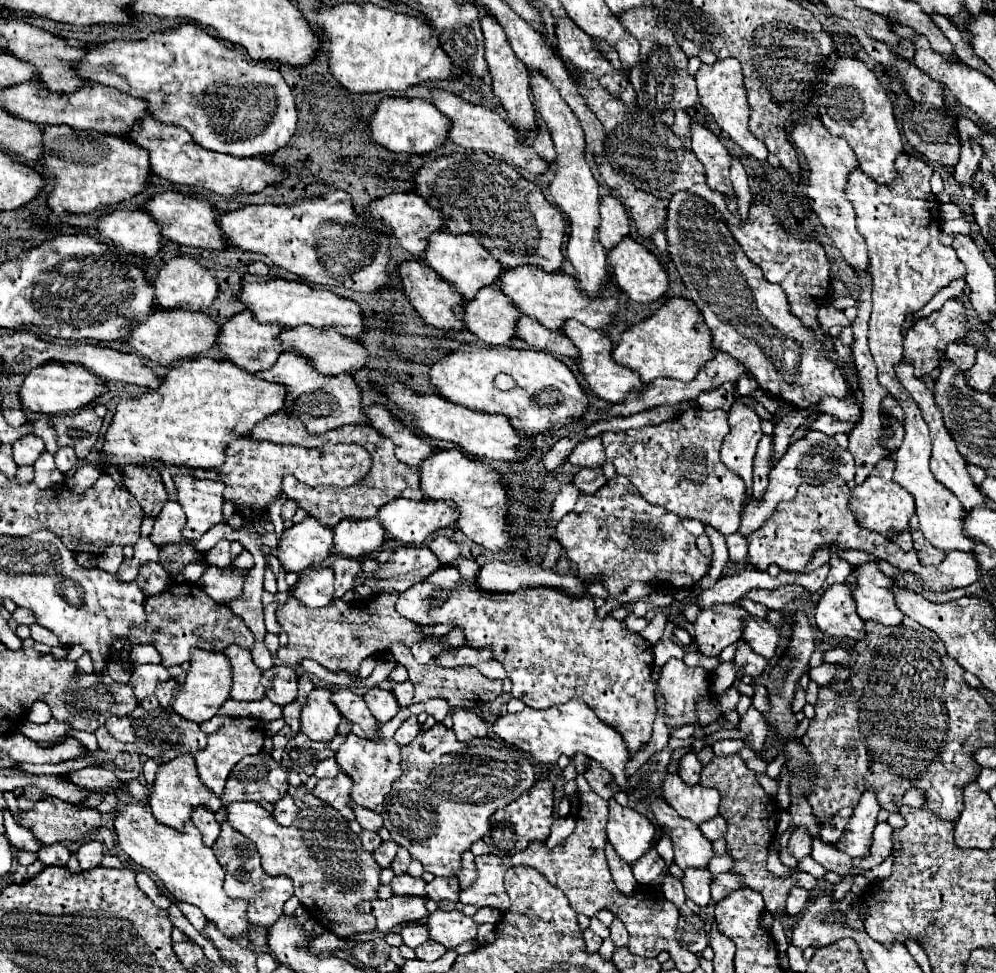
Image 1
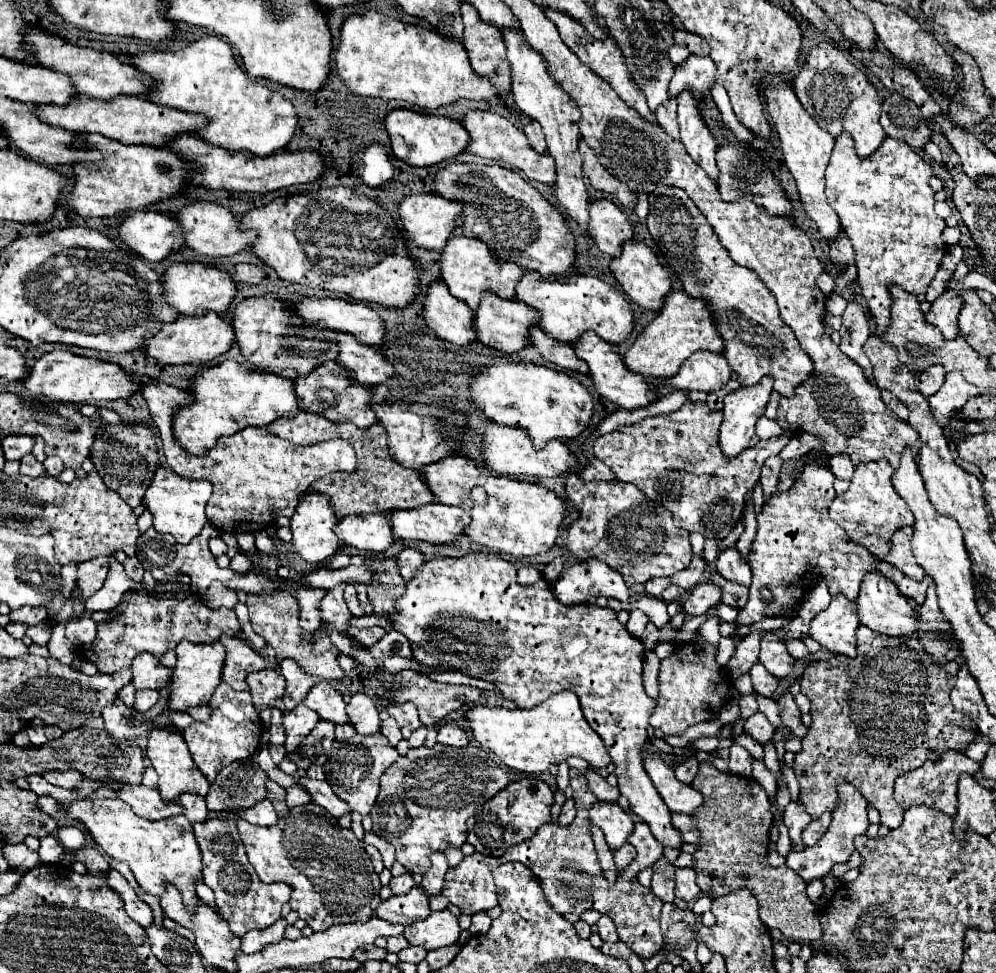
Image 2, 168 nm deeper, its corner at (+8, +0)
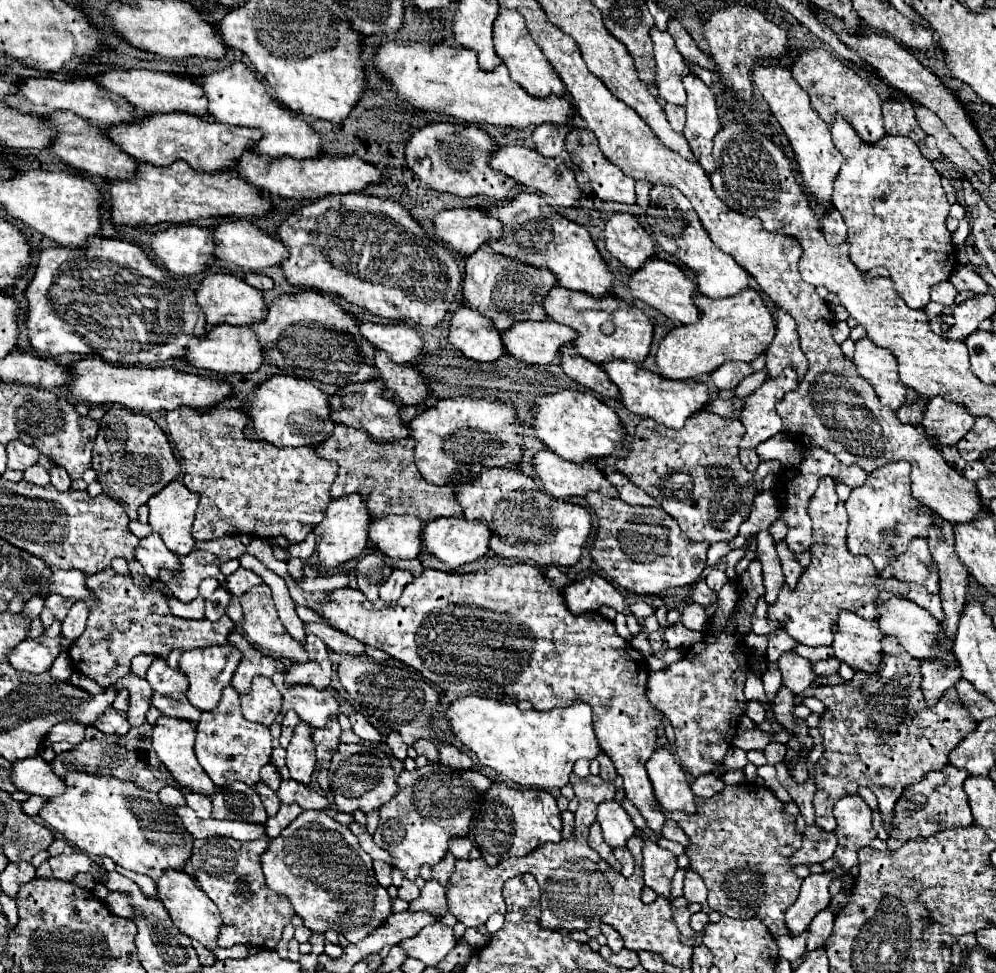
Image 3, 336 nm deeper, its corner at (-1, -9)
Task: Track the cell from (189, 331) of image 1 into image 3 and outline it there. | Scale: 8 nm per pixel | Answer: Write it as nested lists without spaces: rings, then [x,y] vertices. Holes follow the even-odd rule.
[[[218,324],[218,326],[212,326],[204,338],[190,340],[184,360],[200,370],[210,370],[220,374],[250,374],[250,372],[256,372],[264,362],[264,352],[258,342],[258,336],[250,330],[250,326]]]

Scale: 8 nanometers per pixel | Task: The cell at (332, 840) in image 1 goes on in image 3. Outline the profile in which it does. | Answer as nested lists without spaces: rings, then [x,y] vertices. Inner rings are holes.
[[[304,812],[300,818],[290,824],[290,868],[286,864],[286,842],[282,836],[274,838],[270,842],[270,848],[262,854],[262,868],[266,876],[268,888],[274,892],[280,892],[290,898],[296,914],[304,918],[304,926],[310,928],[312,932],[326,932],[328,928],[332,930],[342,930],[346,934],[346,940],[350,944],[364,940],[378,924],[386,922],[386,916],[392,914],[392,900],[386,892],[386,888],[380,888],[374,870],[372,870],[372,858],[360,848],[358,838],[342,824],[332,820],[326,812]]]

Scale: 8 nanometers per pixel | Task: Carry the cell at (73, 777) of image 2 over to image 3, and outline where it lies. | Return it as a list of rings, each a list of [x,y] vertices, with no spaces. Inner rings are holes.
[[[40,756],[18,760],[12,764],[12,784],[16,790],[26,792],[30,796],[58,796],[64,792],[64,782],[52,772],[50,764]]]

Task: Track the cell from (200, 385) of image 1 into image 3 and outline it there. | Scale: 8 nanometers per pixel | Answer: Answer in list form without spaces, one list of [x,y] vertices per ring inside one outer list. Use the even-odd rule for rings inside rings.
[[[272,376],[262,386],[256,388],[246,414],[250,416],[250,426],[246,428],[248,438],[268,440],[274,446],[318,446],[322,440],[332,436],[334,420],[330,414],[330,400],[318,386],[308,380],[294,376]]]

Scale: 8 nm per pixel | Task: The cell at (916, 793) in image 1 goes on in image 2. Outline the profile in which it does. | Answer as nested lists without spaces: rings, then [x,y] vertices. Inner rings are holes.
[[[945,751],[937,763],[927,761],[923,767],[909,771],[907,775],[899,777],[895,783],[895,801],[909,809],[913,805],[927,805],[937,811],[943,811],[945,815],[955,815],[957,811],[957,779],[961,773],[975,775],[979,771],[979,763],[973,763],[973,759],[961,755],[961,751]]]

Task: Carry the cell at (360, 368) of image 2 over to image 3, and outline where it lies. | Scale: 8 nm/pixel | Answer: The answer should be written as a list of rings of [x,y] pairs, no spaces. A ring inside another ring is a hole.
[[[376,352],[376,368],[386,382],[384,396],[402,406],[418,406],[430,396],[430,386],[412,364],[394,364],[386,352]]]

